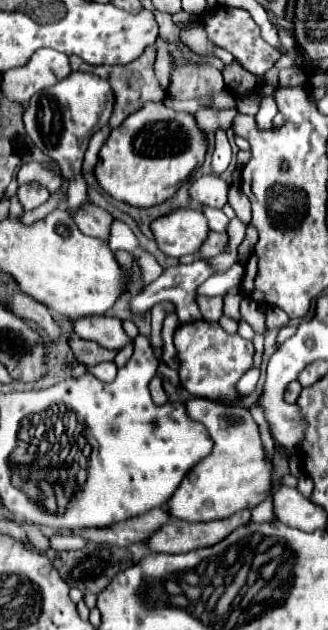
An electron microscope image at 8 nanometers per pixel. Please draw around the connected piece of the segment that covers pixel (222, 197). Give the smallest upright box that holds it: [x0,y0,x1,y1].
[188,174,228,208]

